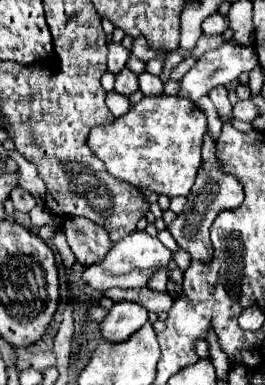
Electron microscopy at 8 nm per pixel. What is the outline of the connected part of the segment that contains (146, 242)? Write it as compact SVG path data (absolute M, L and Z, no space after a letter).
M133 232L123 240L117 240L103 262L87 266L83 272L83 280L91 288L101 292L109 288L143 288L157 268L167 268L169 260L171 252L157 238L149 236L147 232Z

